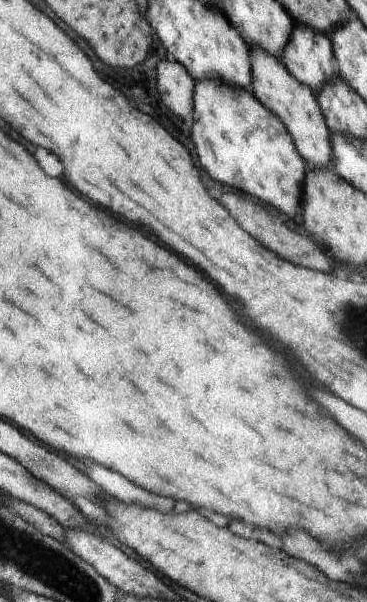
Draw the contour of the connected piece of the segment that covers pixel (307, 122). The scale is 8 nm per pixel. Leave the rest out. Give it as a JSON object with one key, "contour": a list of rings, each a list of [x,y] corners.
{"contour":[[[254,48],[251,53],[254,78],[251,81],[250,91],[269,110],[272,110],[288,127],[295,146],[300,155],[308,159],[313,168],[331,167],[334,156],[331,154],[331,130],[327,126],[326,117],[319,106],[318,96],[304,82],[297,80],[288,67],[284,65],[280,57],[273,56],[264,48]]]}

